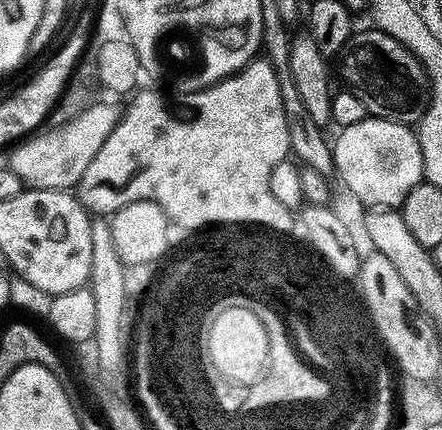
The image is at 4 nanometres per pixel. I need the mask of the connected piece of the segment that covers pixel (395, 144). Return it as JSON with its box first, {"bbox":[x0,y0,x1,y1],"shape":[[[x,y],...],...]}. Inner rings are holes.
{"bbox":[334,117,425,209],"shape":[[[369,117],[363,119],[358,125],[350,125],[349,127],[343,128],[339,132],[340,136],[334,140],[334,156],[335,156],[335,172],[340,175],[339,180],[350,189],[354,189],[361,201],[368,209],[400,209],[403,208],[404,203],[410,197],[410,193],[414,193],[414,189],[419,187],[421,183],[425,182],[424,177],[424,154],[422,153],[422,145],[420,144],[420,136],[409,124],[397,123],[395,119],[390,119],[387,117],[379,117],[380,119],[375,119],[375,117]]]}

